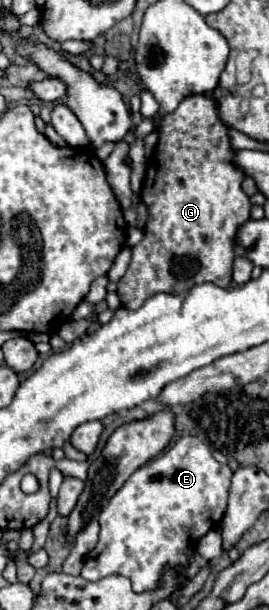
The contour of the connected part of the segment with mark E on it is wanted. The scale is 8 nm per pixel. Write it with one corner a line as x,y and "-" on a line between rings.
183,436
179,438
169,450
165,450
161,456
149,460
145,466
135,470
129,480
115,492
115,496
109,500
109,504
103,508
99,514
99,524
101,524
101,534
95,550
87,556
81,576
89,582
97,582
105,576
111,574
121,574
131,578
133,590
145,592
151,590
159,584
161,570
165,564
169,566
185,566
187,556
185,550
193,548
197,540
215,528
223,512
227,508
229,500
229,486
231,486
231,468
225,464
219,464
211,448
205,446
201,440
193,436

